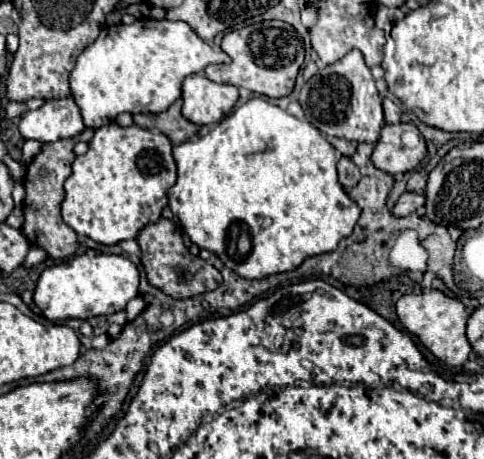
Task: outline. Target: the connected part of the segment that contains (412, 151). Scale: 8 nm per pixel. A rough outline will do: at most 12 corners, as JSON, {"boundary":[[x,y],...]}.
{"boundary":[[385,124],[371,154],[389,174],[415,170],[425,140],[415,124]]}

